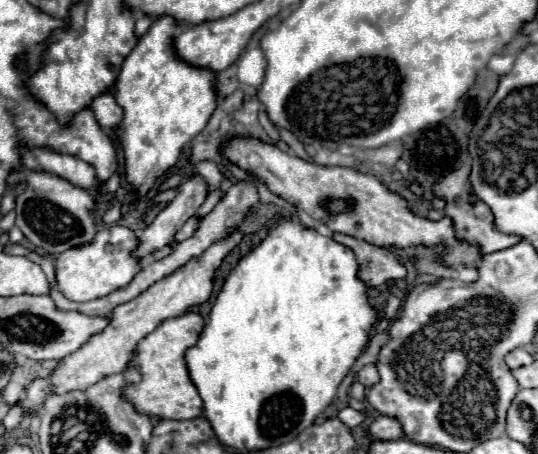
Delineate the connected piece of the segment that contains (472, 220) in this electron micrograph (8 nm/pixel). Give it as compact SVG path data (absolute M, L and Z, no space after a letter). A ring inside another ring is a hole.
M470 164L458 168L458 170L452 170L448 176L444 176L442 182L438 182L434 186L434 196L442 196L448 202L444 214L452 216L452 220L456 220L456 236L464 236L464 240L472 240L472 244L480 244L480 248L484 248L484 254L504 250L504 248L510 248L510 246L518 244L522 240L520 236L504 234L494 226L494 214L482 200L470 202L470 194L472 194L472 184L468 180L470 170L472 170ZM466 180L468 180L468 192L466 192Z

